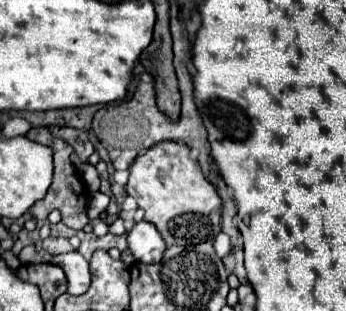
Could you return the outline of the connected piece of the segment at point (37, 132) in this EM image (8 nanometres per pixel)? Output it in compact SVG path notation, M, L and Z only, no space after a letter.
M45 126L31 128L29 134L27 134L27 138L33 140L33 142L39 142L39 144L47 144L51 150L55 150L55 182L49 186L47 196L45 196L43 200L39 200L37 204L33 204L31 214L35 216L35 220L47 220L49 212L57 208L57 210L61 212L63 224L67 224L69 228L77 228L77 230L83 228L83 226L89 222L89 218L87 218L87 198L89 198L89 196L87 196L87 188L81 184L81 180L79 180L79 176L77 176L75 166L69 162L69 156L71 156L71 152L73 152L73 148L71 148L67 142L63 142L61 138L55 138L55 136L49 132L49 128L45 128Z

